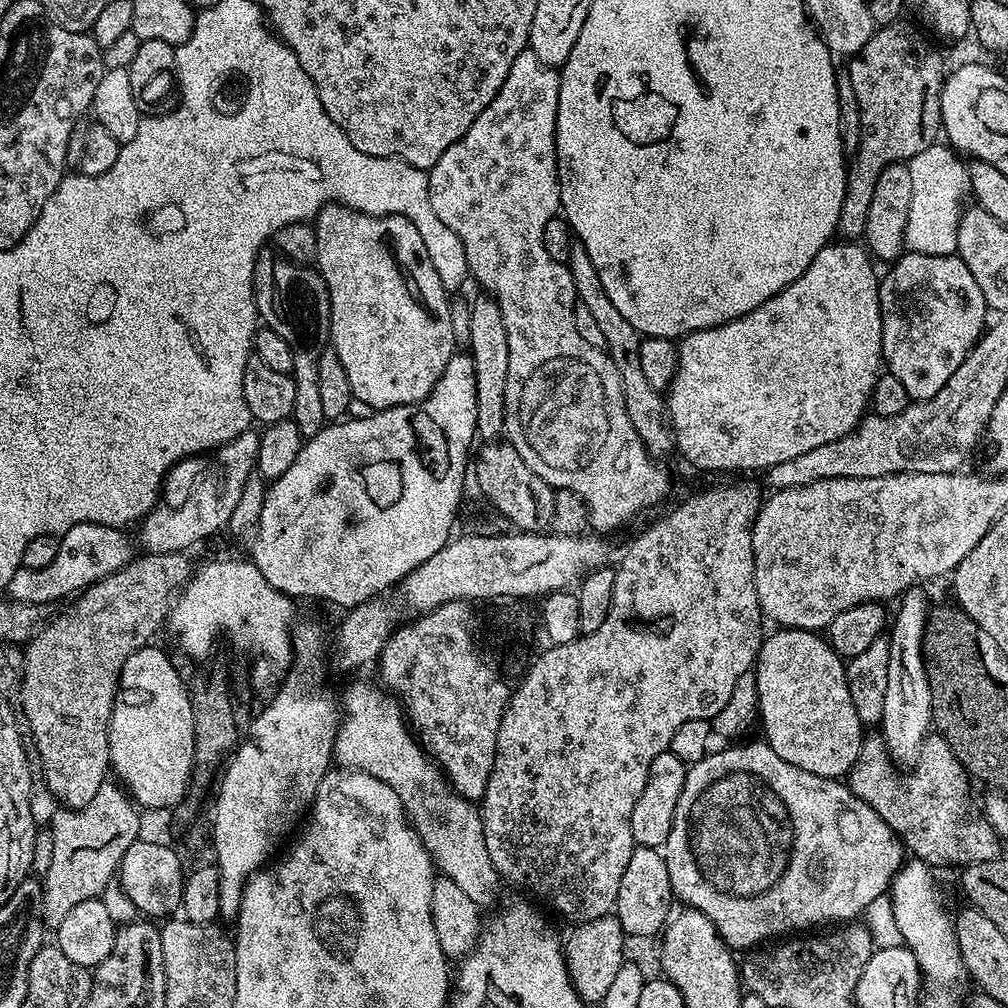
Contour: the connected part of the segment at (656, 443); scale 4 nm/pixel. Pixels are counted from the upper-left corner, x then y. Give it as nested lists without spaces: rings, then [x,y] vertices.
[[[573,243],[572,249],[568,253],[566,261],[576,299],[582,305],[590,310],[590,315],[594,317],[601,333],[606,338],[606,351],[608,356],[614,362],[614,370],[618,370],[618,378],[622,382],[622,398],[626,402],[626,414],[630,414],[630,422],[634,422],[634,430],[638,430],[638,438],[646,446],[646,450],[654,458],[664,458],[669,451],[674,448],[674,437],[672,435],[672,425],[668,422],[668,409],[666,400],[661,393],[646,382],[640,365],[638,350],[640,349],[641,335],[622,318],[622,313],[614,310],[614,302],[610,302],[610,294],[606,294],[606,286],[602,286],[602,278],[598,278],[598,270],[594,270],[594,262],[590,262],[590,254],[586,254],[584,245]]]

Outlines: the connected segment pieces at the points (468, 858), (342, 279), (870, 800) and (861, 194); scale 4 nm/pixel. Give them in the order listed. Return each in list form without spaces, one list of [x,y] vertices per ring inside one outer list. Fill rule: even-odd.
[[[360,680],[357,684],[350,685],[344,696],[342,692],[340,725],[336,728],[335,763],[344,770],[370,774],[373,781],[381,780],[386,787],[393,788],[404,807],[403,815],[420,835],[424,849],[432,856],[439,875],[453,880],[481,910],[488,910],[496,896],[496,890],[502,886],[502,881],[494,862],[490,862],[490,850],[486,850],[481,809],[473,801],[452,791],[451,784],[440,771],[435,759],[428,755],[424,745],[414,735],[399,699],[379,683],[376,684],[367,684]]]
[[[335,202],[324,205],[324,209],[316,215],[316,258],[315,267],[326,282],[326,290],[330,294],[330,341],[331,351],[338,354],[342,366],[346,366],[346,378],[350,378],[350,390],[353,401],[365,404],[365,409],[379,410],[393,408],[403,404],[418,404],[434,390],[438,378],[446,370],[450,358],[457,351],[454,330],[450,326],[450,293],[442,286],[442,278],[438,278],[438,270],[434,270],[434,262],[430,262],[430,254],[426,254],[426,242],[422,242],[422,234],[418,234],[418,226],[404,216],[371,216],[365,212],[356,212],[344,204]]]
[[[875,735],[861,739],[858,758],[848,771],[846,783],[857,800],[866,802],[881,816],[915,859],[939,869],[951,864],[990,862],[1001,855],[1002,837],[990,826],[983,807],[972,797],[964,765],[954,750],[950,750],[944,736],[925,736],[920,761],[909,771],[912,772],[909,776],[903,776],[900,773],[903,771],[888,757],[883,735]]]
[[[904,23],[877,27],[870,42],[846,64],[861,114],[861,142],[848,164],[846,194],[836,227],[837,233],[848,242],[863,237],[878,174],[882,174],[886,166],[913,160],[922,150],[937,143],[942,132],[940,107],[946,67],[940,61],[939,50],[931,44],[933,41],[915,23]]]

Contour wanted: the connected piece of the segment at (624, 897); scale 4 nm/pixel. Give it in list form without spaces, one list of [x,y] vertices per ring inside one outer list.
[[[639,846],[633,848],[630,862],[626,862],[626,871],[622,873],[614,909],[615,918],[622,926],[625,937],[663,933],[673,911],[672,904],[674,897],[670,886],[670,870],[666,868],[663,851]]]

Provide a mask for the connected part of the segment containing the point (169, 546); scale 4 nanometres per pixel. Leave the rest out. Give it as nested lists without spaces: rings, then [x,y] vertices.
[[[249,430],[238,434],[238,438],[234,438],[230,442],[226,442],[211,457],[210,463],[207,465],[207,471],[197,480],[193,488],[190,498],[180,508],[172,508],[168,504],[161,503],[155,508],[148,511],[148,515],[139,523],[140,540],[138,536],[138,544],[140,544],[145,553],[149,552],[183,552],[187,553],[188,548],[192,548],[195,544],[200,544],[203,540],[208,540],[211,536],[216,536],[221,531],[227,529],[230,522],[230,514],[234,514],[236,504],[240,500],[242,489],[246,487],[246,478],[250,478],[250,474],[256,467],[256,459],[258,458],[258,446],[260,445],[260,432]]]

